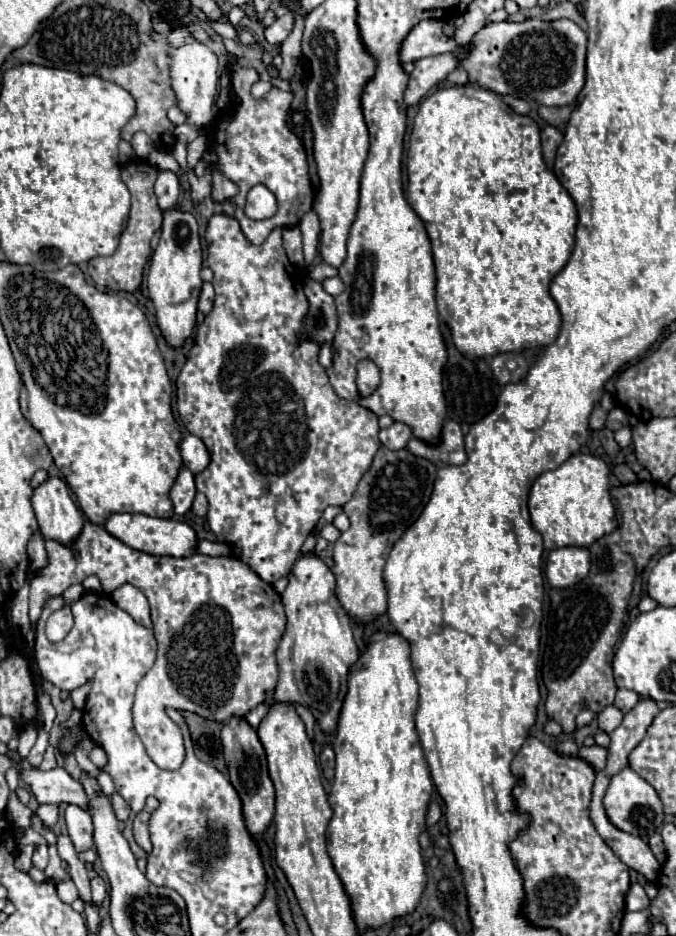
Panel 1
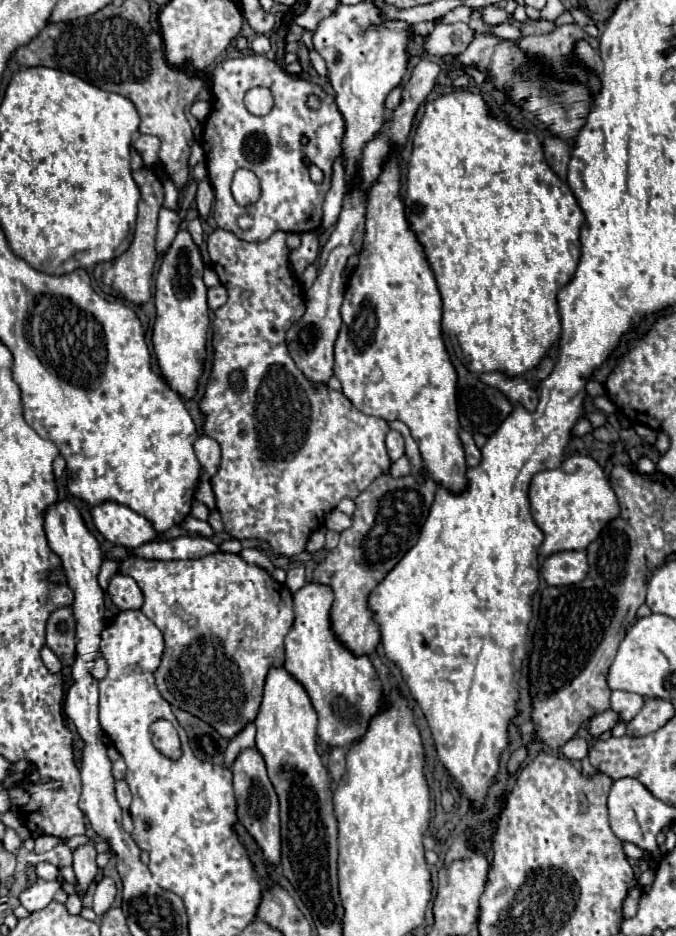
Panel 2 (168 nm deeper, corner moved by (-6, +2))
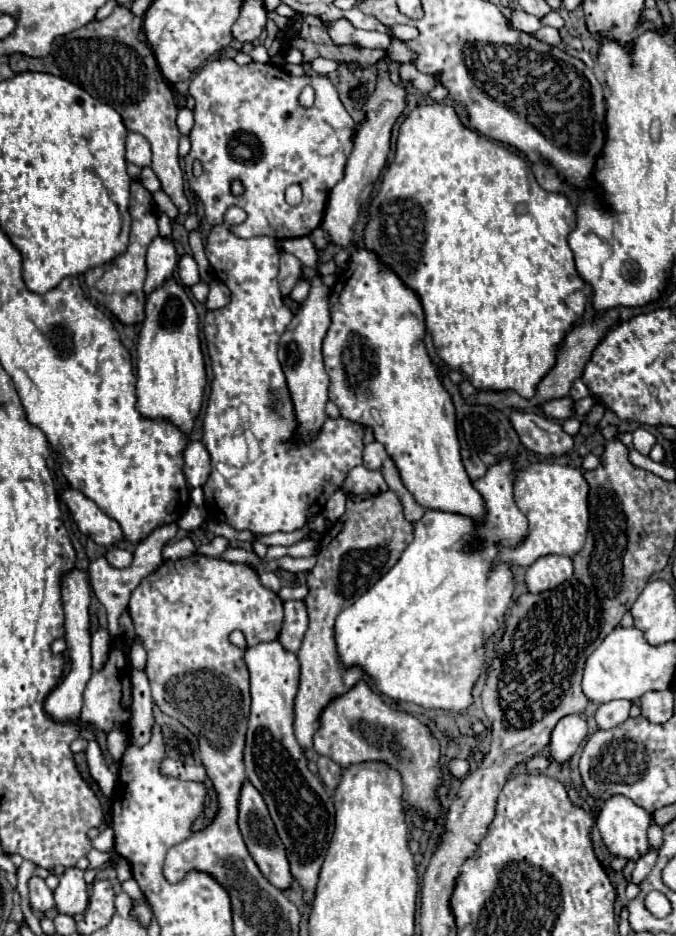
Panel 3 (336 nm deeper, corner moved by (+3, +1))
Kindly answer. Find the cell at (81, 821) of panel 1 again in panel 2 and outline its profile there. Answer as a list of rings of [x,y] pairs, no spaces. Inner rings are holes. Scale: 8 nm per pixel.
[[[84,843],[76,847],[74,851],[74,873],[76,873],[76,891],[86,891],[88,883],[96,877],[98,865],[96,865],[96,847],[92,843]]]

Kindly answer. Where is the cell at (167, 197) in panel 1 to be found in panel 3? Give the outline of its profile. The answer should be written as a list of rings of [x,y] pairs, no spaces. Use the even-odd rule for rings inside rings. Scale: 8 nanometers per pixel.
[[[157,236],[147,250],[147,280],[145,294],[151,294],[163,280],[169,280],[177,266],[177,252],[171,240],[163,240]]]

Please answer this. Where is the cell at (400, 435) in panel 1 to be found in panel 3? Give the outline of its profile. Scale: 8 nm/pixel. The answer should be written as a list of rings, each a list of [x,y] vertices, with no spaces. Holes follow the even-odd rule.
[[[371,442],[371,444],[365,446],[365,452],[363,452],[363,466],[365,466],[367,470],[379,470],[385,458],[387,458],[385,448],[383,448],[379,442]]]

